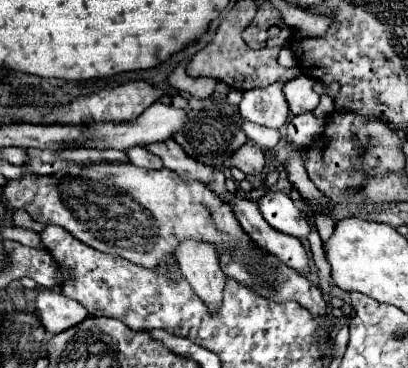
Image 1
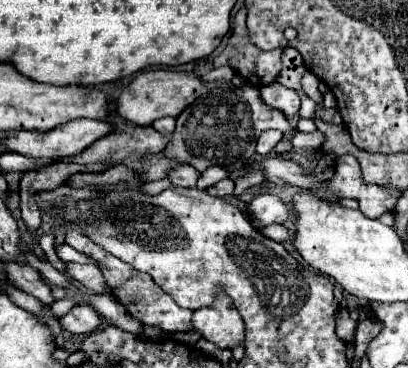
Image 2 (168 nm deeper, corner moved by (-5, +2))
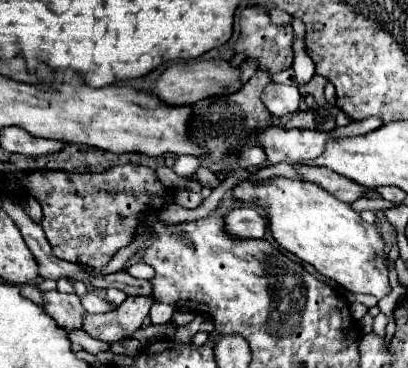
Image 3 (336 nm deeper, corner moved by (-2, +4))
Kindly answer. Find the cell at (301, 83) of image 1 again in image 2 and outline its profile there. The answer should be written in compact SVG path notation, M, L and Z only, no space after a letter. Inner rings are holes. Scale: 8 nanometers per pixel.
M269 83L267 87L263 87L263 89L261 89L261 99L263 99L269 107L283 111L287 117L297 115L299 103L301 103L297 91L287 89L287 87L279 85L279 83Z

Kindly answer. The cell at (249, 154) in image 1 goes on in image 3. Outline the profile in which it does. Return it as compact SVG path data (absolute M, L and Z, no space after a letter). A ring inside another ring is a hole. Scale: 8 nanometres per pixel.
M294 165L296 173L300 175L302 181L310 181L320 185L322 189L328 189L334 197L338 197L344 203L352 203L358 197L364 195L364 187L358 185L356 181L342 177L326 167L308 167L308 165Z

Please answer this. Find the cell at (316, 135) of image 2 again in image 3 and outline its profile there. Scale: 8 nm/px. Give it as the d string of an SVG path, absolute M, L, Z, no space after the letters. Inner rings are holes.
M366 119L366 121L362 121L362 123L350 123L350 125L346 125L346 127L336 127L336 129L332 129L330 133L334 135L334 137L354 137L354 135L364 135L364 133L370 133L370 131L374 131L376 127L380 127L380 119Z

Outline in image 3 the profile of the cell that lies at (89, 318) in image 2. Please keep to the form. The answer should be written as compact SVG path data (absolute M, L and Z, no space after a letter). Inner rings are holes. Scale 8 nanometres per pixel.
M128 297L118 309L108 313L86 313L82 319L82 329L100 341L114 343L130 337L150 313L152 297Z

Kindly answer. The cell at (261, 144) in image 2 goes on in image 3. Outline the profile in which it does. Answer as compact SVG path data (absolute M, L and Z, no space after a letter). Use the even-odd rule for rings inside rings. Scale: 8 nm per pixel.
M256 145L256 147L250 147L248 151L244 151L244 153L242 153L240 165L242 165L244 169L248 169L248 167L256 167L256 165L264 163L264 159L266 159L266 153L264 153L264 149Z

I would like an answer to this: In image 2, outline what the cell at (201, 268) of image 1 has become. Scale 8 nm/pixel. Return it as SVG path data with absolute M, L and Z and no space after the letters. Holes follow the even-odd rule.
M223 293L217 295L213 307L193 311L191 325L203 335L203 339L215 343L221 349L231 349L235 343L245 343L245 325L231 299Z

